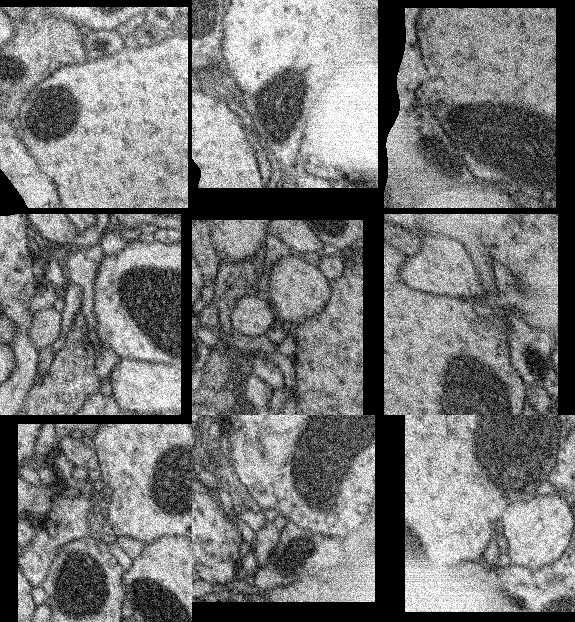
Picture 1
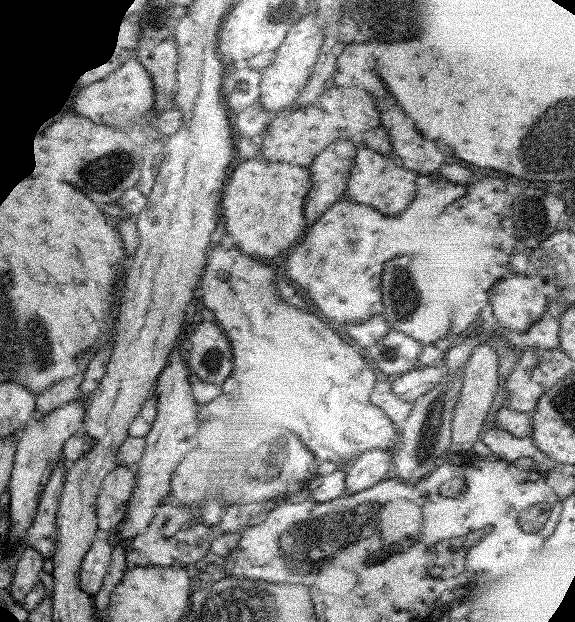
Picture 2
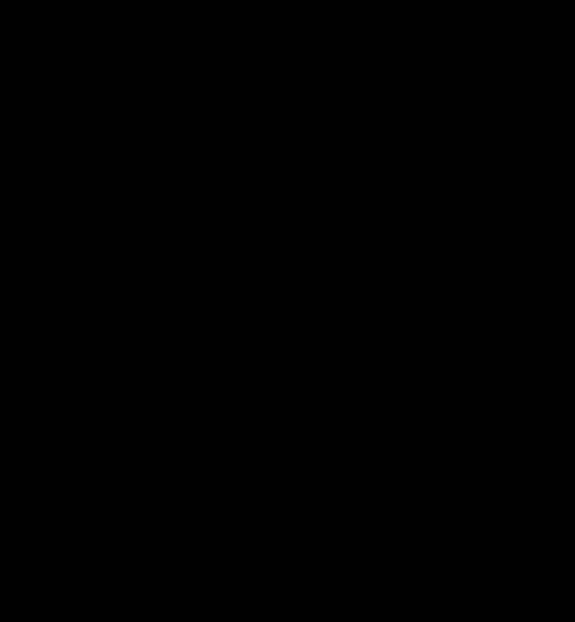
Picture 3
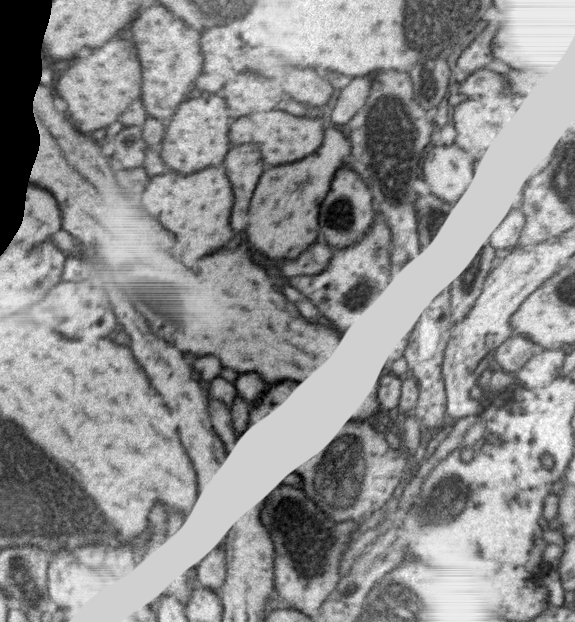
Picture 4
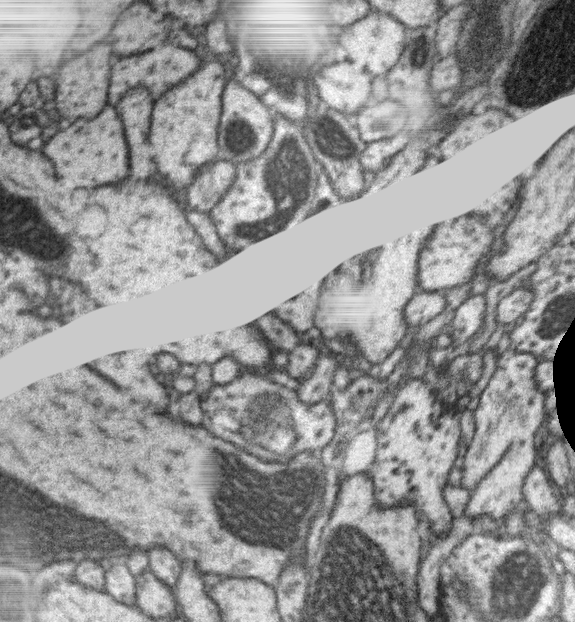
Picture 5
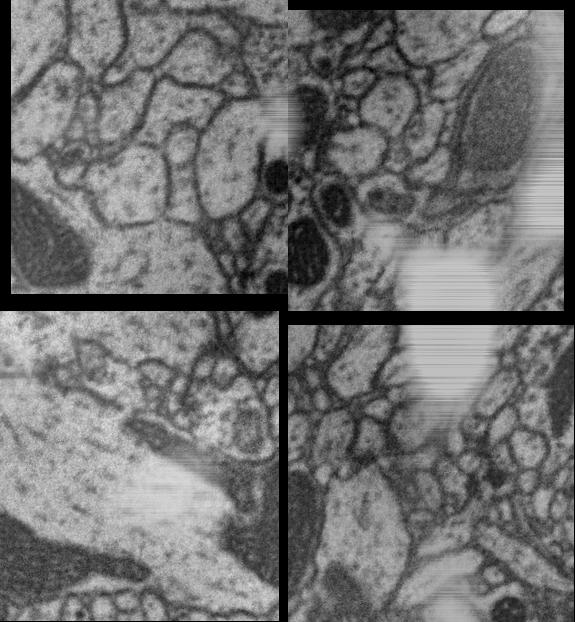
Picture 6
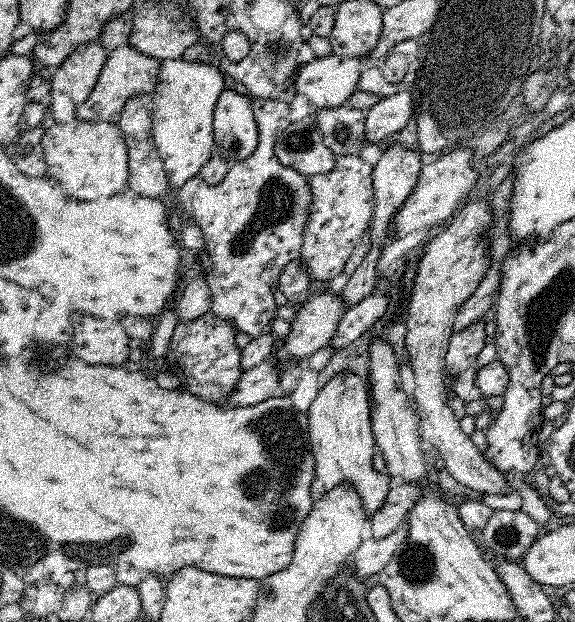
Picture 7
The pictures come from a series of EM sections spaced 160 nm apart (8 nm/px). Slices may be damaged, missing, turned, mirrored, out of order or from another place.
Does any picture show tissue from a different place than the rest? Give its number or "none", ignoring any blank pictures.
1

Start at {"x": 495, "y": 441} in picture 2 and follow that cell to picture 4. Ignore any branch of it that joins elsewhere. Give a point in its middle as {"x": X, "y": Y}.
{"x": 546, "y": 367}

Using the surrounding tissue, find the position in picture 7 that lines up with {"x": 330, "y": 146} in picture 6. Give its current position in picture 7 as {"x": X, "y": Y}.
{"x": 313, "y": 88}

